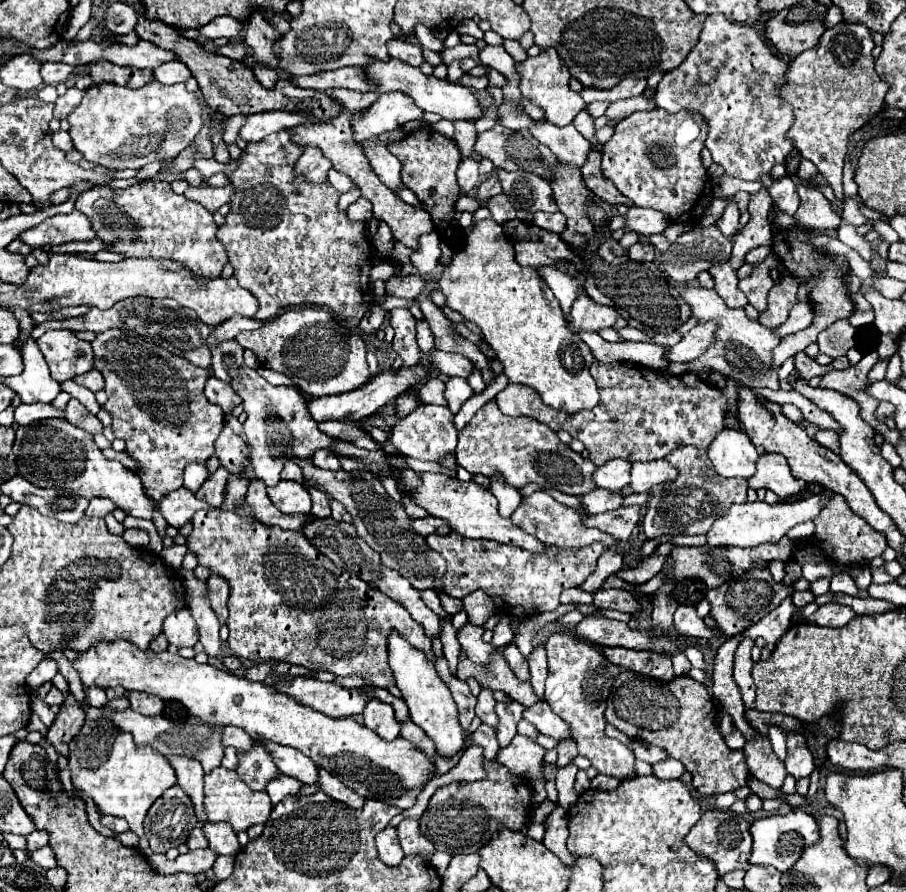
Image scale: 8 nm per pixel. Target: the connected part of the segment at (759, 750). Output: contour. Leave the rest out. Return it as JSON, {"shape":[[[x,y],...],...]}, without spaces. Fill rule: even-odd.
{"shape":[[[757,734],[755,740],[745,744],[743,752],[745,752],[747,766],[755,778],[759,778],[761,782],[765,782],[767,786],[771,786],[775,790],[779,790],[783,786],[787,770],[785,770],[783,762],[775,756],[775,752],[765,736]]]}

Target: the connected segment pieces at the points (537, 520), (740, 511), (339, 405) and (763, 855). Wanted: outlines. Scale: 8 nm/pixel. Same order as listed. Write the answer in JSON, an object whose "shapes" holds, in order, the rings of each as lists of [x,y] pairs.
{"shapes":[[[[537,490],[531,496],[523,498],[519,508],[511,514],[511,520],[517,522],[517,526],[521,526],[521,530],[533,534],[541,542],[557,544],[561,548],[581,548],[581,546],[589,546],[593,542],[603,542],[607,548],[617,544],[609,534],[605,534],[601,530],[595,530],[595,528],[583,526],[581,524],[581,514],[577,514],[577,510],[561,506],[561,502],[557,502],[553,496],[545,494],[543,490]]],[[[809,496],[807,500],[797,502],[779,502],[775,506],[767,502],[743,502],[729,506],[729,510],[717,518],[707,532],[707,544],[709,546],[759,546],[765,542],[779,542],[795,524],[813,520],[821,510],[821,498]]],[[[417,364],[413,368],[401,368],[397,372],[393,370],[385,370],[379,372],[371,382],[367,382],[365,386],[353,390],[353,392],[345,392],[345,394],[333,394],[333,396],[321,396],[321,398],[313,398],[307,404],[307,410],[311,414],[311,418],[321,424],[321,422],[331,422],[331,420],[339,420],[339,422],[359,422],[371,414],[375,414],[381,406],[385,406],[387,402],[391,402],[393,398],[397,398],[399,394],[403,394],[407,388],[415,386],[419,380],[423,380],[427,376],[427,368]]],[[[795,810],[789,814],[777,814],[777,816],[755,820],[751,824],[751,836],[753,836],[753,852],[751,852],[749,862],[775,866],[777,870],[785,872],[801,858],[805,846],[811,846],[817,842],[819,826],[813,816],[809,816],[803,810]]]]}

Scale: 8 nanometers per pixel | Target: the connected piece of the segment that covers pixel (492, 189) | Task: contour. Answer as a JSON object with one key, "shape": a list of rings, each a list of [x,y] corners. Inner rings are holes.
{"shape":[[[491,174],[487,180],[483,180],[481,184],[479,184],[479,188],[477,188],[477,198],[479,200],[491,200],[493,196],[497,196],[497,194],[501,194],[501,184],[499,184],[499,180],[497,180],[497,174]]]}

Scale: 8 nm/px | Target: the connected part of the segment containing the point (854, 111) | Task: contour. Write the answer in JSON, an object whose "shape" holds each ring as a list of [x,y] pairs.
{"shape":[[[839,22],[837,26],[825,30],[815,48],[805,50],[803,54],[799,54],[789,62],[789,68],[785,72],[785,86],[779,88],[781,98],[785,98],[785,102],[791,102],[795,116],[795,122],[787,132],[787,138],[793,140],[795,148],[801,152],[803,158],[811,160],[817,166],[817,170],[827,178],[827,182],[831,184],[833,192],[841,202],[843,202],[843,186],[841,186],[843,158],[847,154],[849,136],[861,130],[871,118],[875,118],[883,110],[885,94],[889,90],[889,84],[875,74],[875,60],[871,56],[873,48],[875,44],[867,26]]]}

